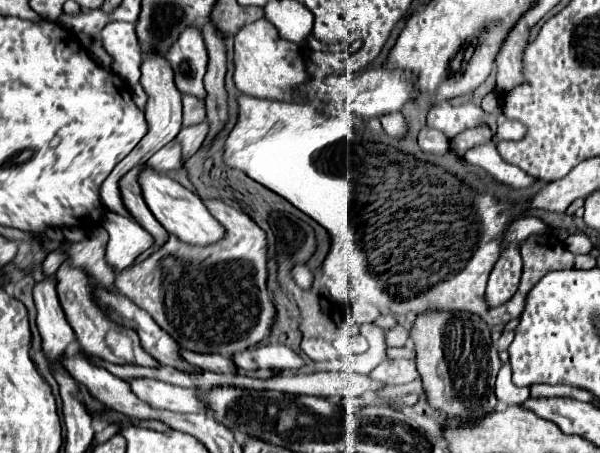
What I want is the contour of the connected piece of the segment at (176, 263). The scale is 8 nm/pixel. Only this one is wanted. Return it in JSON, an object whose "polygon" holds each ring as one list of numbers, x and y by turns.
{"polygon":[[205,199,203,203,209,213,225,227,223,239,201,247,183,243,171,235,169,241,151,253,143,263,135,263,133,267,117,271,115,287,135,301,135,305,145,309,153,321,179,343,181,349,197,353,221,353,231,357,265,341,275,325,277,309,267,287,267,236,245,213,227,207,217,199]]}

